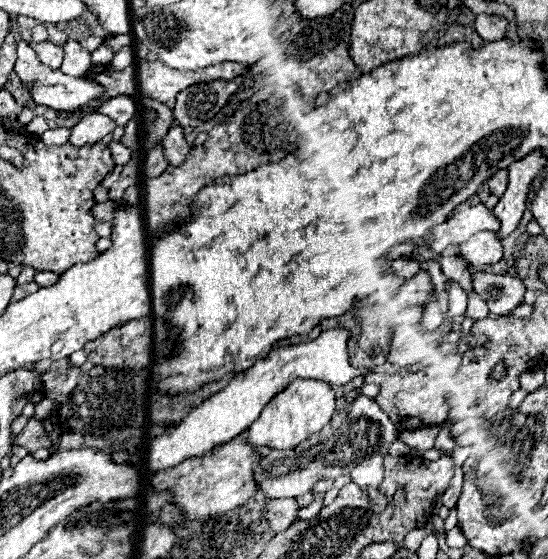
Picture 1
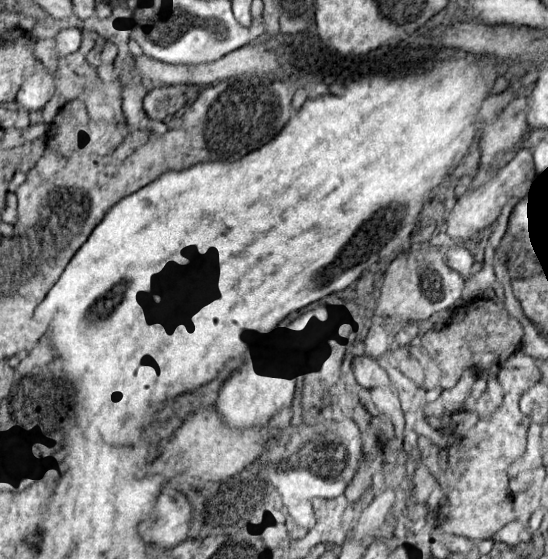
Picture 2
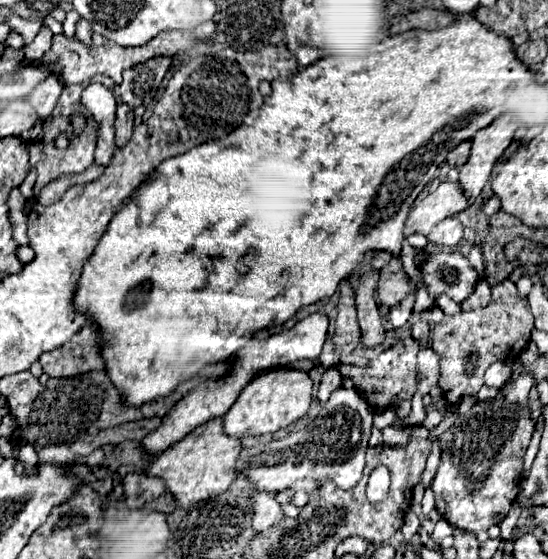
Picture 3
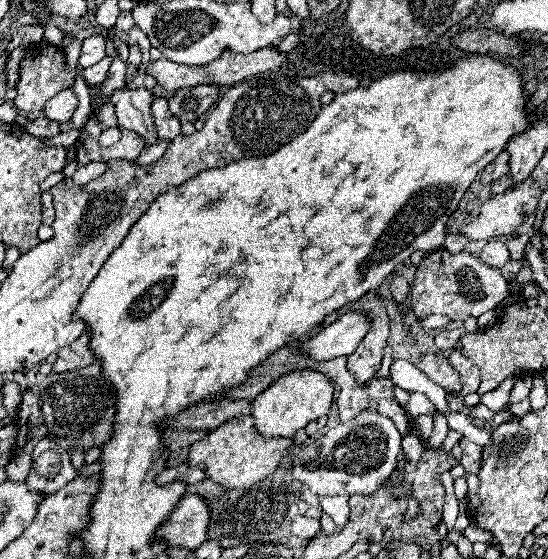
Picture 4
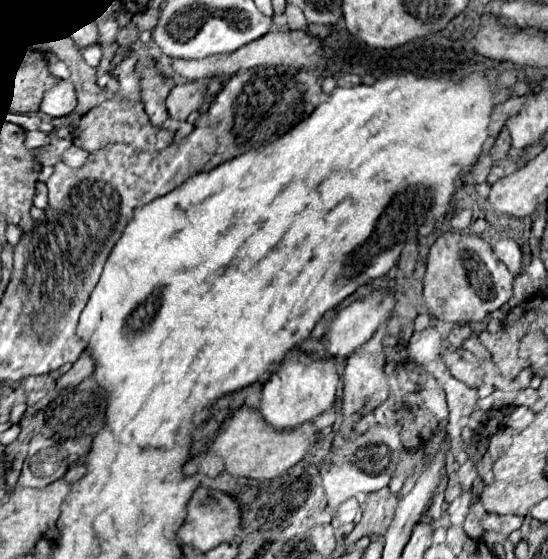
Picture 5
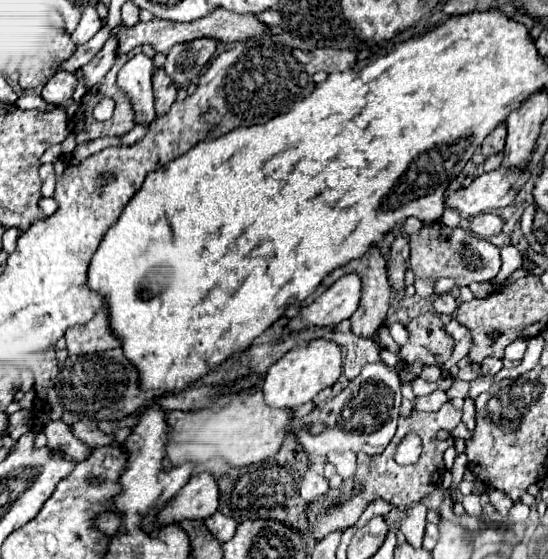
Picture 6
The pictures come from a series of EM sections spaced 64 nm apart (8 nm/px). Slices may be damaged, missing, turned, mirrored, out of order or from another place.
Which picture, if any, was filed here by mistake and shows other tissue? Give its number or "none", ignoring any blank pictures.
none

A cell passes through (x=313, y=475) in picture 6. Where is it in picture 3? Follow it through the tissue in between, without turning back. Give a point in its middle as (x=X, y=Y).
(x=267, y=511)

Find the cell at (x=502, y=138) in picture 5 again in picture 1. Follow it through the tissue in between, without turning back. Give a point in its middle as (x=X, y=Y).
(x=498, y=183)

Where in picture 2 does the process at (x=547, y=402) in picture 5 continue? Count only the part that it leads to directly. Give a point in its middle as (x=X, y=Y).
(x=484, y=407)

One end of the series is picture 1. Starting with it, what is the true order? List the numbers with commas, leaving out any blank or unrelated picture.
1, 3, 6, 4, 2, 5

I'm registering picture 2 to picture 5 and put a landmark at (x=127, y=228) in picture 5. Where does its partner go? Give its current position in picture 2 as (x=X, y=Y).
(x=95, y=230)

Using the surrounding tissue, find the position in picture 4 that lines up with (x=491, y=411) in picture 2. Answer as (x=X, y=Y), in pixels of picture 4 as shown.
(x=535, y=410)

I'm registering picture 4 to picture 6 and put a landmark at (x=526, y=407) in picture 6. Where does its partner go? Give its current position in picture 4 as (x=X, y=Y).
(x=527, y=453)

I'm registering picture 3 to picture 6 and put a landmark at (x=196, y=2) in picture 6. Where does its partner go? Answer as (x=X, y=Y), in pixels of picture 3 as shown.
(x=148, y=25)

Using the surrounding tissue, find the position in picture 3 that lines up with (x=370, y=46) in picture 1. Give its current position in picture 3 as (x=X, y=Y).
(x=302, y=39)

